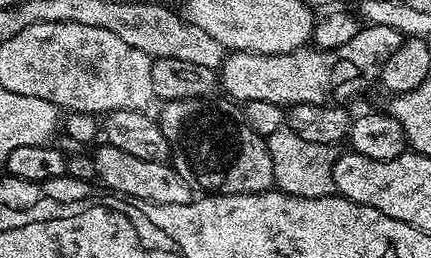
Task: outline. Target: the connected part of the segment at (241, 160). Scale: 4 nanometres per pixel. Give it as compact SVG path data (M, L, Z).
M168 100L157 112L161 134L171 148L169 163L185 182L207 194L232 196L272 191L273 159L264 137L259 136L238 115L227 108L206 108L202 100Z

